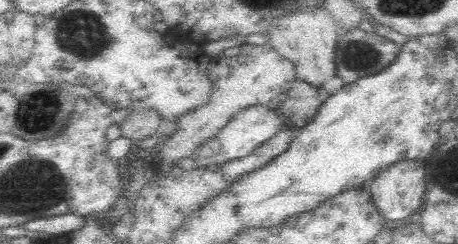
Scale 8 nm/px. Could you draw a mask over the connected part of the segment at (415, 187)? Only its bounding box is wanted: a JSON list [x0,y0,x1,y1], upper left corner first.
[367,161,427,223]

